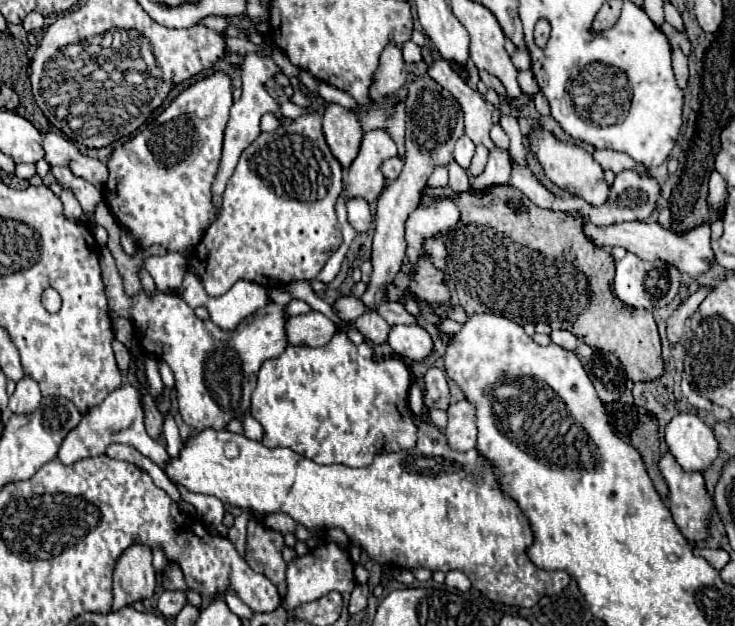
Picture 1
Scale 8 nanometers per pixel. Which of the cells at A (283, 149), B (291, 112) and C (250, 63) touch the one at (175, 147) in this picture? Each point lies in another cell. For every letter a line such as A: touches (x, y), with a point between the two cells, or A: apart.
A: touches (206, 229)
B: apart
C: touches (219, 160)

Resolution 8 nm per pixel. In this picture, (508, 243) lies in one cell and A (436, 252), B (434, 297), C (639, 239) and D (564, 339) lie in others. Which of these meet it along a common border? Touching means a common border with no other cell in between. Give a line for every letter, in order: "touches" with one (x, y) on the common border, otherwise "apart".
A: touches (446, 255)
B: touches (449, 283)
C: touches (592, 238)
D: touches (568, 331)

